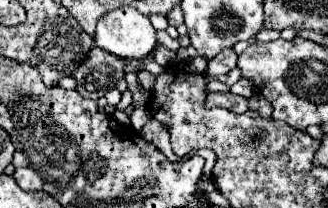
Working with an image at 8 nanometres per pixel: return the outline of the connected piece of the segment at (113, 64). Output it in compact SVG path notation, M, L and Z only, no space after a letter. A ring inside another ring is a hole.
M93 47L87 53L85 61L71 75L77 83L75 91L83 99L97 101L117 85L117 81L125 75L123 69L125 69L125 59L113 57L111 53Z

